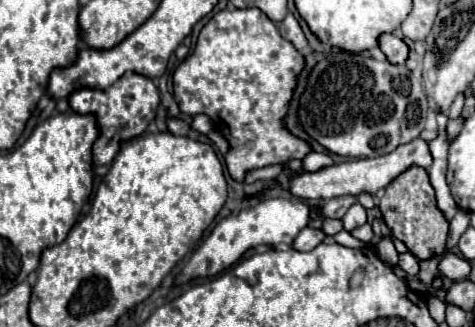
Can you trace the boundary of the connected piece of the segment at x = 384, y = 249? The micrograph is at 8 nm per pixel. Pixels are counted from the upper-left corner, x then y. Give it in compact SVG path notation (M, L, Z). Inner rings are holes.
M391 234L380 239L376 245L376 251L379 253L379 259L385 261L387 265L397 265L397 249L393 245Z

